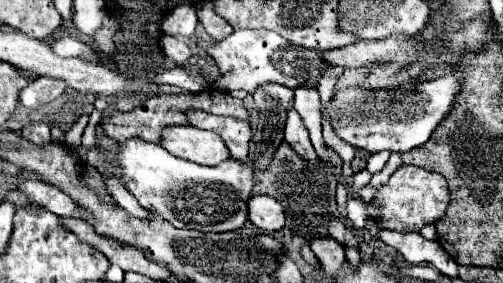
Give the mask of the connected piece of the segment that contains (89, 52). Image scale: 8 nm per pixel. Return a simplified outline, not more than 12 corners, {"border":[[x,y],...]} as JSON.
{"border":[[62,36],[50,44],[62,58],[80,56],[96,62],[98,56],[90,44],[72,36]]}

